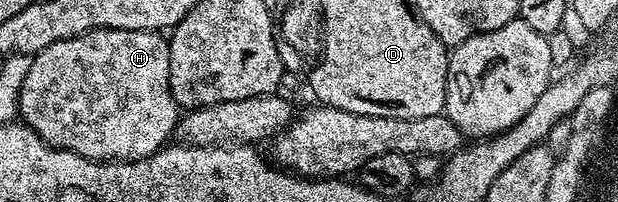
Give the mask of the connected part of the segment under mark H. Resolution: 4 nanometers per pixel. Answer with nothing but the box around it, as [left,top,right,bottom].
[18,29,178,161]

